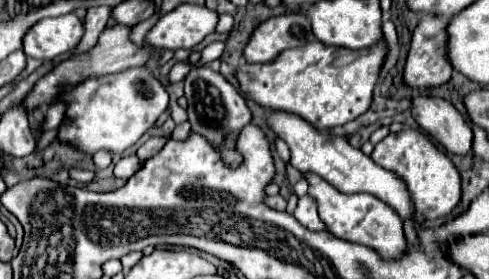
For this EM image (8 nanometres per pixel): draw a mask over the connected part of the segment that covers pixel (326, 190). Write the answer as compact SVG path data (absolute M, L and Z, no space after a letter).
M304 173L304 179L308 181L308 195L316 201L318 215L328 225L328 231L332 235L352 243L372 247L384 259L396 259L398 255L404 253L408 245L402 231L400 215L388 203L382 203L378 197L370 193L352 193L352 195L340 193L336 187L332 187L320 175L314 175L314 173Z

